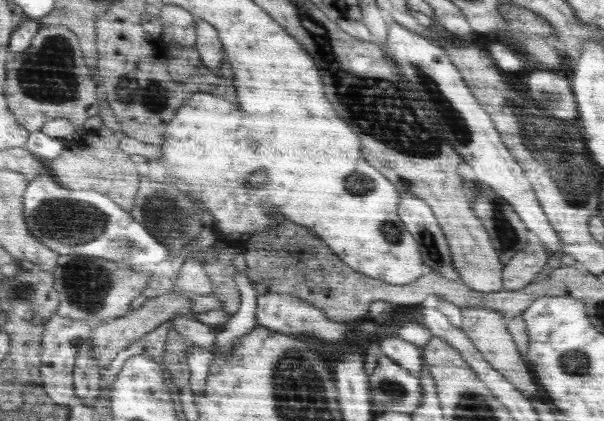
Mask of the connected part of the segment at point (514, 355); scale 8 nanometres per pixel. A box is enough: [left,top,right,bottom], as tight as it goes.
[461,306,538,395]

